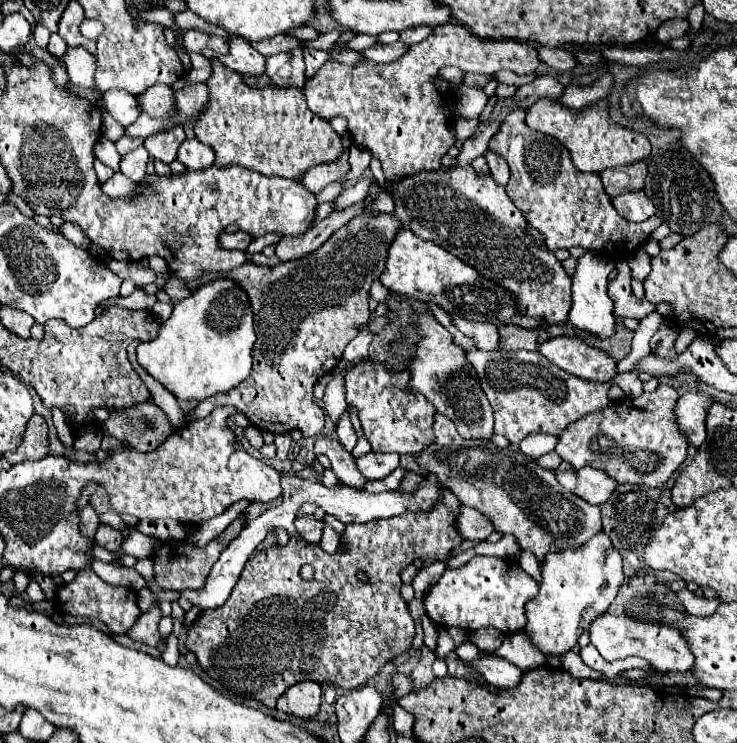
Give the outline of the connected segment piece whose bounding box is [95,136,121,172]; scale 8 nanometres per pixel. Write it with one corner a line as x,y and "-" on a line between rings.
105,136
99,138
99,142
95,144
95,156
103,164
107,164
107,166
115,168
115,172
119,172
119,160
121,160
121,156
117,156
117,148
115,148
115,144
109,138
105,138

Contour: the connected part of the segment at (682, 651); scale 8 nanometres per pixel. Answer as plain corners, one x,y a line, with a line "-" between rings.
605,612
605,616
597,616
597,620
593,620
591,624
591,642
605,662
623,660
627,656
639,656
661,672
685,672
693,668
693,652
685,636
681,636
681,632
669,626
649,624
643,620
633,620
629,616

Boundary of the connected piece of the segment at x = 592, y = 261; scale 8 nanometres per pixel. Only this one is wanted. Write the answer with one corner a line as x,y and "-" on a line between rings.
587,252
579,258
575,276
573,276
573,306
569,312
569,322
573,328
587,332
599,340
605,340
615,334
615,316
613,316
613,300
607,294
607,276
615,268
615,264
609,264
605,254
599,252

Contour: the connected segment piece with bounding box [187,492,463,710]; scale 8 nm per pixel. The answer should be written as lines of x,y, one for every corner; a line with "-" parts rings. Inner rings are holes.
445,492
441,504
437,504
437,508
433,508
433,512
419,512
419,514
401,514
401,516
395,516
395,518
387,518
387,520
371,520
367,524
349,524
345,526
345,534
343,534
343,540
345,540
345,548
339,548
337,554
327,554
323,552
319,546
315,544
309,544
305,540
295,540
291,538
287,546
271,546
263,552
259,552
255,558
249,558
243,572
241,572
241,578
239,578
239,584
233,588
229,600
221,606
221,608
215,608
215,610
207,610
207,612
201,612
201,616
195,620
195,624
191,626
191,630
187,628
187,648
197,656
197,662
201,666
201,670
217,680
223,688
227,688
229,692
239,692
241,696
245,698
253,698
253,700
259,700
261,704
265,704
269,710
275,708
275,702
277,698
289,688
293,686
295,682
301,682
301,680
315,680
319,684
323,682
331,682
335,686
341,686
345,690
355,690
355,688
361,688
365,686
367,680
371,680
389,660
393,660
395,656
399,656
401,652
407,652
411,650
411,640
413,640
413,634
415,634
415,624
413,624
413,618
409,614
409,608
407,608
407,602
401,598
401,596
389,596
389,588
401,588
401,570
405,566
409,566
415,558
425,558
425,562
435,562
435,560
447,560
449,558
449,552
463,540
459,536
459,532
455,530
455,518
457,518
457,512
459,512
459,506
461,502
455,498
455,494
449,494
-
303,564
311,564
315,574
313,574
313,580
303,580
299,576
299,568
-
363,570
367,574
367,582
361,582
357,578
357,572

